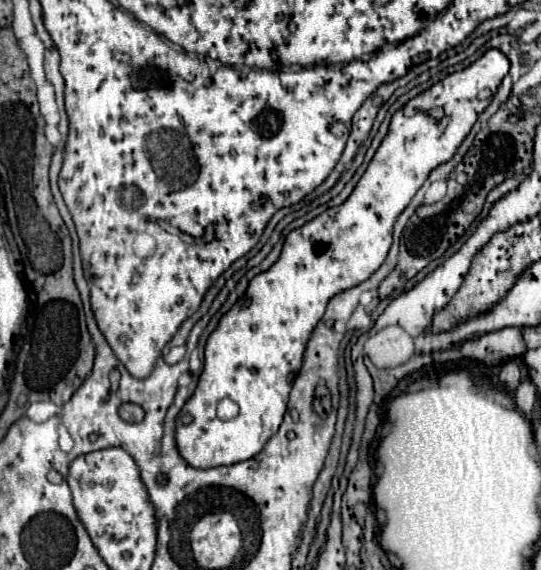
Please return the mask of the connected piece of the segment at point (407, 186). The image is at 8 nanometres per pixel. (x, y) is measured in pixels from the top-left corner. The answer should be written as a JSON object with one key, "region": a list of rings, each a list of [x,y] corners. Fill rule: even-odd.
{"region":[[[489,49],[483,57],[479,57],[463,71],[447,75],[443,81],[411,99],[391,117],[389,133],[381,141],[375,157],[371,159],[367,171],[355,185],[349,199],[339,207],[323,211],[303,227],[293,229],[283,243],[283,251],[277,263],[249,281],[245,295],[221,317],[217,329],[207,339],[203,373],[199,377],[197,389],[183,405],[183,411],[191,417],[191,421],[183,423],[181,419],[177,419],[175,441],[181,457],[187,463],[197,469],[241,463],[255,457],[263,449],[267,439],[275,435],[283,421],[287,397],[299,373],[307,339],[315,325],[321,321],[327,301],[333,295],[367,281],[383,265],[391,249],[391,233],[397,217],[411,203],[413,195],[429,177],[429,173],[435,167],[447,163],[457,153],[459,145],[475,125],[479,113],[489,105],[489,99],[481,99],[481,95],[493,95],[507,73],[509,59],[501,51]],[[225,397],[233,399],[239,405],[239,415],[231,421],[221,421],[217,417],[217,405]]]}

